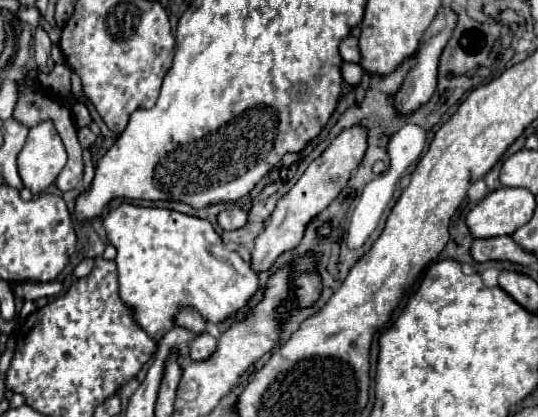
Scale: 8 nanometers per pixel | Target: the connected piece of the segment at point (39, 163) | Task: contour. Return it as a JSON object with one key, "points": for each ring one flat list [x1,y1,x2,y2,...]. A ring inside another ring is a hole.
{"points":[[41,122,29,130,29,138,17,156,23,186,35,196,55,182,67,162,63,142,51,122]]}

